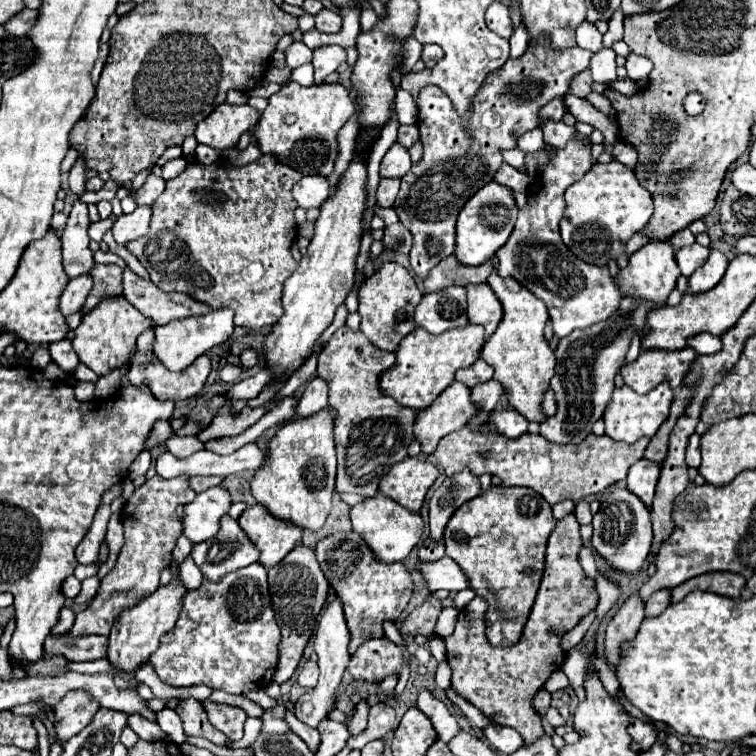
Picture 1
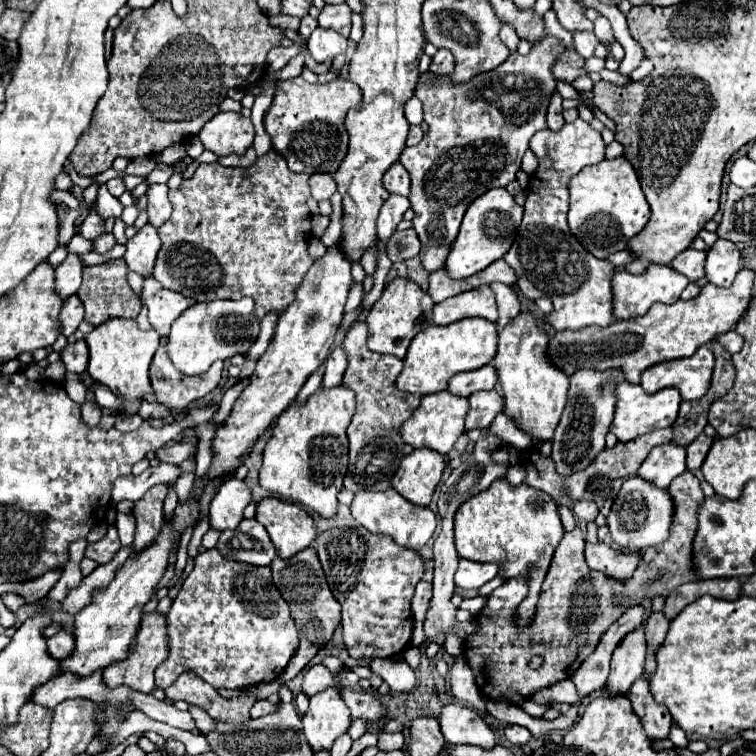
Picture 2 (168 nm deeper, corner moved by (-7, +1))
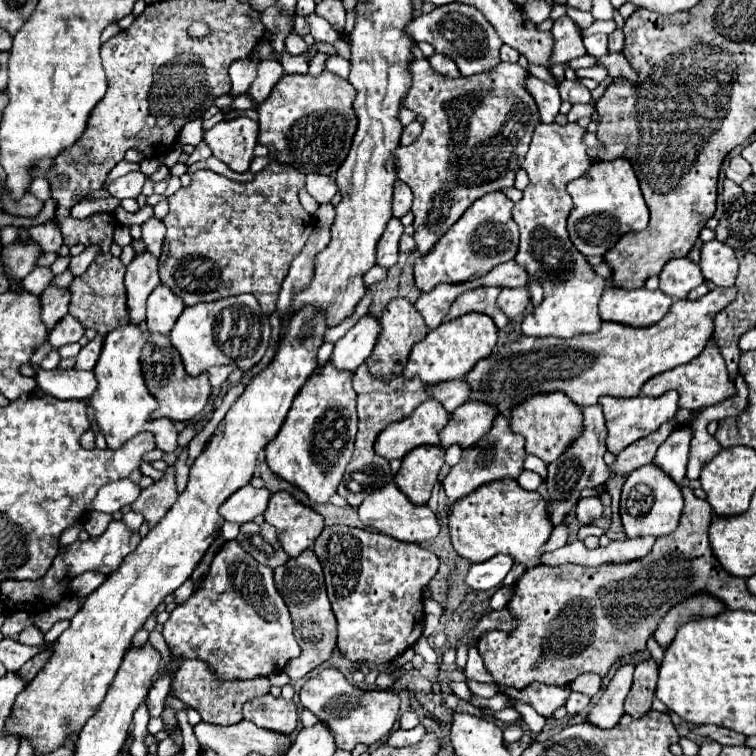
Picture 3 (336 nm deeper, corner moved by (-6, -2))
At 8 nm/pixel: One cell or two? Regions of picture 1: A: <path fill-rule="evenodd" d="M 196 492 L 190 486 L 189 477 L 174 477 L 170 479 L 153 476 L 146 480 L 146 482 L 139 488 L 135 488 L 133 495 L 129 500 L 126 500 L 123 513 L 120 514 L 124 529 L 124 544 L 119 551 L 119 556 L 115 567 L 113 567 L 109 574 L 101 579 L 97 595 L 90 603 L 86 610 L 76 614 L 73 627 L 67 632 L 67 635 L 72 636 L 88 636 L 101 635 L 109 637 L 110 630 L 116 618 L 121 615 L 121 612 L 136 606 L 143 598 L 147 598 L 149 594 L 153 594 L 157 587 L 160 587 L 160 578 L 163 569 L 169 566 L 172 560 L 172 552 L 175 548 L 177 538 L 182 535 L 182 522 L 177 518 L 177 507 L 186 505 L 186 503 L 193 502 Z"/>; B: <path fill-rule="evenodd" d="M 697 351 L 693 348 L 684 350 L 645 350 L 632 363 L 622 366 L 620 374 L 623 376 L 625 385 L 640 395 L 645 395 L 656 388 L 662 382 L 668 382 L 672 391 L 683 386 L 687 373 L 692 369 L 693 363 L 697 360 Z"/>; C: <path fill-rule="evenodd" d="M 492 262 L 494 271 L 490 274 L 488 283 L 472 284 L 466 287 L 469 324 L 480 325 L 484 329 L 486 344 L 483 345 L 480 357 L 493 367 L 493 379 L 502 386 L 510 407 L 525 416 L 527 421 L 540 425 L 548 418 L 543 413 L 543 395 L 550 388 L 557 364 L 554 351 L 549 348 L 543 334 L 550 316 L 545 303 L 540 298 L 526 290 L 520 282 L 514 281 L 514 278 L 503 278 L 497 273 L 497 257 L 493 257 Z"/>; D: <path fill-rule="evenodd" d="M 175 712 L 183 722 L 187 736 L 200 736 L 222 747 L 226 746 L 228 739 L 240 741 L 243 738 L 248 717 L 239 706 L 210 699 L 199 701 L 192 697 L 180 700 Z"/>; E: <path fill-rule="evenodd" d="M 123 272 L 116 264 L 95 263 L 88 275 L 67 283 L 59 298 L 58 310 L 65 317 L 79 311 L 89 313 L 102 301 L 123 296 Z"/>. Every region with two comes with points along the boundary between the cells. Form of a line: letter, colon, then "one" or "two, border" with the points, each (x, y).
A: one
B: one
C: two, border (488, 282), (488, 285), (500, 301), (502, 317), (494, 331), (486, 339)
D: two, border (201, 701), (200, 703), (207, 719), (228, 738)
E: two, border (88, 275), (92, 281), (92, 286), (82, 303), (82, 310)

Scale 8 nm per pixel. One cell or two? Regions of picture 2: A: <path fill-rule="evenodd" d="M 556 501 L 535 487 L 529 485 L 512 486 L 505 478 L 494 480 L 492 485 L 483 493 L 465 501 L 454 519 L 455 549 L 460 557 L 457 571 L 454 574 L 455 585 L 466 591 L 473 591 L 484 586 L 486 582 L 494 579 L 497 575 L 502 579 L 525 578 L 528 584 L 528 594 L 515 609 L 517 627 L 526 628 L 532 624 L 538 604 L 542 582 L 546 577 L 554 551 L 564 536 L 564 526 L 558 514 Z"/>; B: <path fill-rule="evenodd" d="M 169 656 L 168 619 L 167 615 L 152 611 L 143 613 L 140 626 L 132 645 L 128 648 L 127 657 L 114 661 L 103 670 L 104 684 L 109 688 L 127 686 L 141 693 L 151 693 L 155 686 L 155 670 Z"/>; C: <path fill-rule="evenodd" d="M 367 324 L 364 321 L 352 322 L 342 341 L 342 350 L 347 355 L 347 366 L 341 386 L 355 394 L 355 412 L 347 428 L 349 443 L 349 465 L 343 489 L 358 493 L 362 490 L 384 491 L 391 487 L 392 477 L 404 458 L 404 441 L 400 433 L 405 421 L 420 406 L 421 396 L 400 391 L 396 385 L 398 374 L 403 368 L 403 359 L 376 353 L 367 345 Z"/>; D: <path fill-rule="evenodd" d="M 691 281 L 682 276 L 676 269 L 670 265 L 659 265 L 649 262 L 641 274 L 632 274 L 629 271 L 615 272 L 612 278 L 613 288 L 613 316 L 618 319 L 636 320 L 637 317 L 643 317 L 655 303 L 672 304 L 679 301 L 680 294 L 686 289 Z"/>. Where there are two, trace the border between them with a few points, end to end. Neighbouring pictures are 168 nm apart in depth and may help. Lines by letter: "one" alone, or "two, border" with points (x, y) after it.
A: two, border (460, 558), (479, 562), (494, 562), (498, 565), (498, 574)
B: one
C: one
D: one

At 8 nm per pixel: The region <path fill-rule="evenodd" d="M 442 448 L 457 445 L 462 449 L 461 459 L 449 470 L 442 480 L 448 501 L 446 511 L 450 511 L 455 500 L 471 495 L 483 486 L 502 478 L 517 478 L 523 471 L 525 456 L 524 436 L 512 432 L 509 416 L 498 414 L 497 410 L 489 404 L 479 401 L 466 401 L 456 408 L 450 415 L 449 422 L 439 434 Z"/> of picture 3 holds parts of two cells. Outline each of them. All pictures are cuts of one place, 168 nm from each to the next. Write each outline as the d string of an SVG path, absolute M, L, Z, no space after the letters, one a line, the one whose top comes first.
M466 401L450 415L449 422L439 434L442 448L457 445L462 450L472 448L489 432L498 412L493 406L479 401Z
M498 414L489 432L484 434L472 448L462 450L461 459L450 468L449 473L442 480L442 488L444 488L448 499L446 511L450 511L451 504L455 500L471 495L471 492L483 484L507 477L517 478L523 471L523 461L528 455L525 450L525 441L524 436L512 432L509 416Z

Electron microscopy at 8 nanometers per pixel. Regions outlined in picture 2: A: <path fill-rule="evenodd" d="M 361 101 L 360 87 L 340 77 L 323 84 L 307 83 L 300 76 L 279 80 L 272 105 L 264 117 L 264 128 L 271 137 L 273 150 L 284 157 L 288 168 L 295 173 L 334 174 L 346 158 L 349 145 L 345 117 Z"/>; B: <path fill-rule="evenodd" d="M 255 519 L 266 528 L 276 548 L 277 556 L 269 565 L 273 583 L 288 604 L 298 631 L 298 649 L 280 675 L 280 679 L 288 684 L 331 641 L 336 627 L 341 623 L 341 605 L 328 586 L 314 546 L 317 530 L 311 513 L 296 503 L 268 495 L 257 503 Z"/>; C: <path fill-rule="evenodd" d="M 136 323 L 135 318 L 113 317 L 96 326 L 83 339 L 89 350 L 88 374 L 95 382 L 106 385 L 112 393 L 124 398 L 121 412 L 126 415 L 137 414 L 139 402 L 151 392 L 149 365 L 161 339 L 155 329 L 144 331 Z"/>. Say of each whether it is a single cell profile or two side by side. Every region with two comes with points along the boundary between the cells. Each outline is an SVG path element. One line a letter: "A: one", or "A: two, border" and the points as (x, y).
A: one
B: two, border (313, 545), (307, 546), (287, 558), (277, 556)
C: one

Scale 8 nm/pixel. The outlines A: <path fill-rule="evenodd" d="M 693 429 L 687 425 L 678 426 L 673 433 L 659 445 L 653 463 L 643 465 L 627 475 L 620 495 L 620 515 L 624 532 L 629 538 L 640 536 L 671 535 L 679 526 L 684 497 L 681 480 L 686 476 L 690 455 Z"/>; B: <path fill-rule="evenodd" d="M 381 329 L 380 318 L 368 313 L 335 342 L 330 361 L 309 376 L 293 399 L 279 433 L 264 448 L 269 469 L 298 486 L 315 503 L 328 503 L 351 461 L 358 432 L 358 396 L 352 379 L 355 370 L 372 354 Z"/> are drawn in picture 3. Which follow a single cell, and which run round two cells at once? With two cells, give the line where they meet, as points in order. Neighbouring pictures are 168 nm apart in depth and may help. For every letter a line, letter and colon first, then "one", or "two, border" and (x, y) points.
A: two, border (653, 463), (666, 473), (679, 484)
B: two, border (330, 360), (340, 370), (350, 370), (353, 373)

